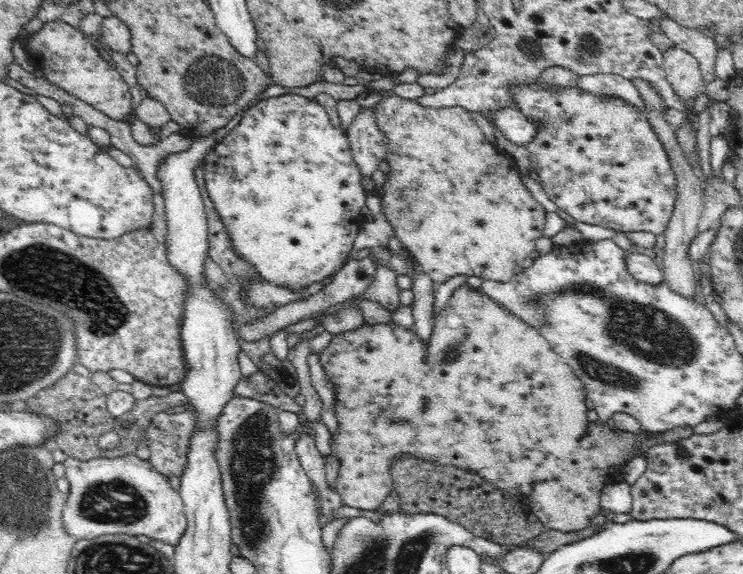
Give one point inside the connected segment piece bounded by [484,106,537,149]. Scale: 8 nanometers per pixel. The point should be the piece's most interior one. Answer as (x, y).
(515, 127)

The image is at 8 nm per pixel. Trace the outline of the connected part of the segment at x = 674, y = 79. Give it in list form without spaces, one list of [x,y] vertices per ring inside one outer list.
[[[675,46],[664,51],[663,55],[666,77],[670,79],[678,95],[686,98],[686,103],[704,93],[702,92],[706,90],[704,73],[698,59],[692,53]]]

